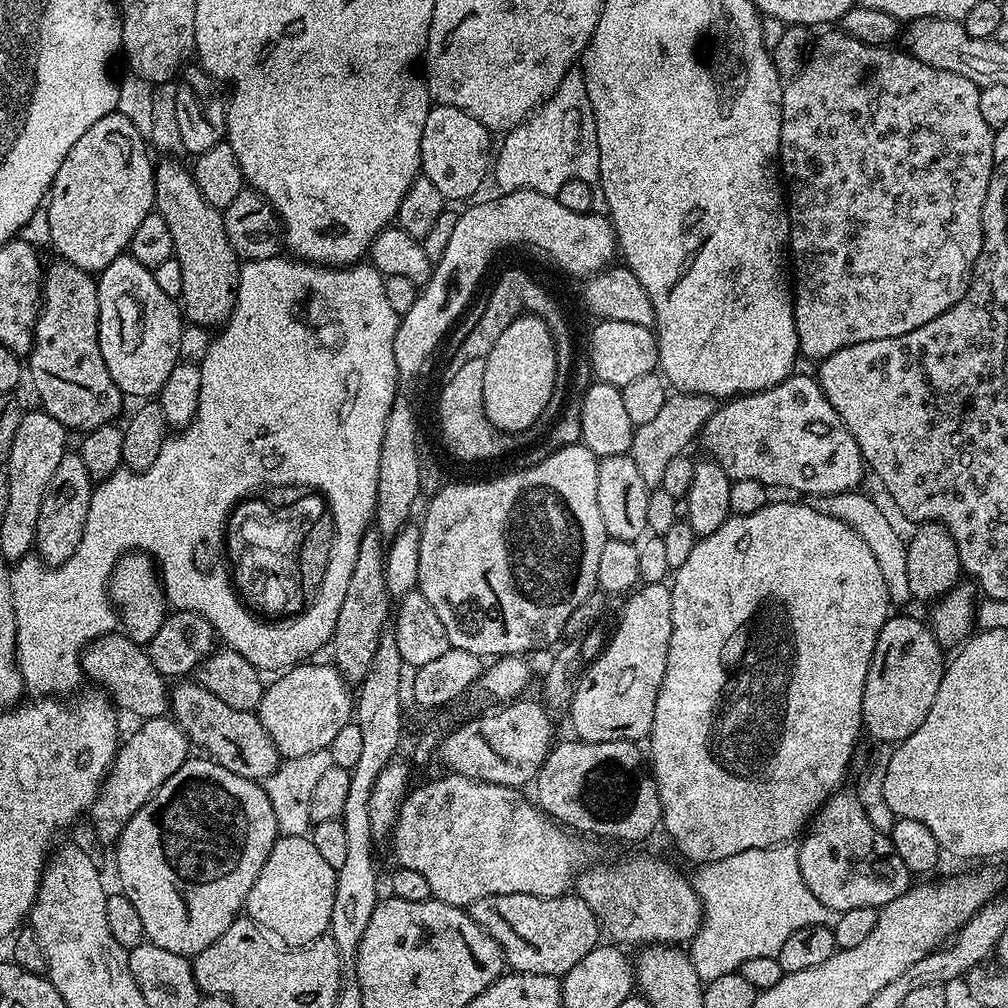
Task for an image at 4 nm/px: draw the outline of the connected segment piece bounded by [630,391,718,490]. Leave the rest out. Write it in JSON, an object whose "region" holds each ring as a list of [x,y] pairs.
{"region":[[[677,391],[669,395],[661,412],[646,422],[646,426],[635,426],[632,434],[630,455],[634,466],[638,466],[638,474],[642,474],[642,482],[646,482],[649,490],[660,487],[662,478],[666,475],[666,465],[673,458],[678,458],[685,451],[684,448],[692,439],[699,437],[706,422],[718,407],[717,397],[699,396],[693,392]]]}

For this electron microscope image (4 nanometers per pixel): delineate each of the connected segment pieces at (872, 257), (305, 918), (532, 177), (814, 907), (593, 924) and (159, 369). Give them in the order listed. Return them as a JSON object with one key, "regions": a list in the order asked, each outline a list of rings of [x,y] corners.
{"regions":[[[[843,31],[828,32],[820,41],[812,44],[812,52],[808,56],[806,66],[794,79],[787,81],[782,88],[782,102],[780,103],[780,154],[779,167],[782,169],[783,179],[786,181],[786,207],[788,209],[788,242],[790,245],[790,264],[794,269],[794,322],[798,330],[798,342],[800,343],[800,356],[809,356],[813,362],[826,359],[830,354],[842,350],[846,346],[854,346],[858,342],[874,342],[882,338],[894,338],[906,334],[910,330],[918,330],[918,326],[926,326],[934,318],[938,318],[944,312],[949,312],[955,304],[964,297],[968,289],[968,282],[972,275],[972,267],[976,264],[978,254],[982,250],[982,202],[986,202],[986,186],[990,186],[990,174],[994,166],[994,130],[986,126],[982,119],[982,110],[978,107],[978,94],[980,88],[970,78],[962,78],[962,74],[950,74],[950,70],[938,70],[934,66],[926,66],[926,62],[918,62],[907,51],[892,52],[891,47],[870,46],[861,40],[855,40],[845,36]]],[[[307,835],[280,836],[274,842],[246,901],[246,916],[265,933],[277,936],[281,945],[305,948],[327,933],[330,914],[334,910],[336,869],[318,854]]],[[[573,70],[562,78],[549,100],[518,127],[512,129],[499,141],[498,151],[494,156],[494,180],[501,193],[518,190],[534,190],[538,194],[555,196],[562,185],[571,180],[581,180],[596,186],[600,182],[600,155],[598,154],[598,134],[594,122],[594,110],[590,106],[590,94],[586,94],[586,82],[579,71]]],[[[795,843],[746,850],[742,854],[722,858],[695,870],[696,877],[693,875],[690,883],[700,899],[704,921],[692,937],[687,954],[692,959],[694,974],[698,974],[704,984],[714,982],[714,978],[722,978],[722,974],[739,972],[742,962],[750,962],[750,958],[775,957],[782,950],[786,938],[790,938],[790,934],[798,930],[806,930],[806,926],[831,926],[836,922],[837,912],[830,906],[822,906],[822,902],[818,902],[818,898],[810,894],[810,886],[802,882],[802,870],[798,870],[798,848]]],[[[498,894],[490,898],[478,898],[473,904],[467,905],[466,911],[498,946],[504,955],[505,965],[513,972],[526,974],[546,974],[562,978],[590,950],[594,950],[602,940],[602,927],[596,919],[594,910],[579,894],[565,894],[562,896],[535,896],[534,894]]],[[[123,254],[114,258],[112,262],[98,273],[96,280],[96,293],[98,294],[98,310],[100,311],[100,321],[98,322],[98,334],[100,335],[100,349],[102,350],[102,362],[106,362],[106,370],[110,374],[110,378],[114,378],[114,382],[118,386],[118,390],[125,397],[144,396],[140,398],[155,397],[162,390],[162,386],[166,382],[166,378],[170,378],[170,370],[174,370],[176,364],[181,363],[180,356],[180,339],[184,336],[185,321],[182,319],[182,308],[173,297],[162,294],[162,290],[158,287],[158,282],[154,282],[154,274],[151,268],[142,266],[142,262],[138,262],[130,254]]]]}

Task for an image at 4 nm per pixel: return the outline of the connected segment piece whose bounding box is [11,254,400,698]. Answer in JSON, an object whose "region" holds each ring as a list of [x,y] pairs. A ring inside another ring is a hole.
{"region":[[[277,254],[261,260],[245,260],[240,265],[240,277],[236,287],[234,310],[230,314],[226,327],[219,333],[220,337],[204,352],[204,360],[199,361],[202,374],[202,386],[198,394],[198,410],[196,419],[187,428],[169,435],[162,446],[154,466],[142,473],[128,471],[121,466],[110,476],[103,477],[92,489],[90,514],[86,514],[86,530],[82,534],[82,542],[78,542],[78,550],[66,558],[57,568],[49,568],[39,556],[29,554],[15,561],[12,573],[12,593],[14,594],[14,614],[16,615],[16,656],[20,660],[20,669],[24,679],[24,687],[29,693],[40,698],[56,698],[61,694],[72,694],[82,681],[80,670],[80,653],[97,640],[99,636],[115,633],[118,628],[118,612],[108,595],[108,579],[116,568],[116,563],[126,552],[142,552],[154,558],[158,565],[158,575],[164,589],[165,601],[173,609],[181,612],[193,612],[206,622],[210,622],[213,633],[220,636],[227,647],[233,648],[246,662],[250,662],[261,673],[275,673],[277,670],[295,668],[313,659],[312,656],[320,647],[327,645],[334,634],[334,626],[338,622],[338,610],[342,610],[342,602],[346,599],[346,586],[350,586],[350,574],[354,571],[354,562],[358,559],[358,546],[362,546],[362,538],[374,520],[376,510],[376,491],[378,490],[378,458],[382,454],[382,430],[386,426],[386,418],[392,409],[392,403],[398,399],[396,380],[398,373],[394,362],[394,334],[400,325],[400,317],[388,305],[384,276],[368,262],[357,262],[351,266],[321,266],[303,260],[289,258]],[[260,484],[269,484],[272,488],[284,488],[287,484],[301,484],[304,490],[315,490],[326,501],[327,511],[332,516],[332,545],[328,548],[328,561],[324,564],[324,577],[320,580],[320,589],[316,597],[303,612],[295,616],[265,622],[257,618],[242,603],[231,579],[230,568],[226,563],[226,525],[233,508],[249,494],[256,494]]]}

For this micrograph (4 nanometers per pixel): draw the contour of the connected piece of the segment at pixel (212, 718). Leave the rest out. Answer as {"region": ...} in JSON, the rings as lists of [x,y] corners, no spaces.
{"region":[[[181,681],[180,686],[176,685],[170,692],[170,712],[173,719],[189,738],[189,743],[206,751],[216,764],[222,765],[231,773],[238,774],[239,777],[245,777],[248,780],[257,782],[265,780],[280,765],[280,755],[273,744],[273,740],[266,733],[262,726],[259,715],[256,712],[242,711],[232,709],[226,702],[220,701],[214,694],[206,690],[204,686],[197,681]]]}

